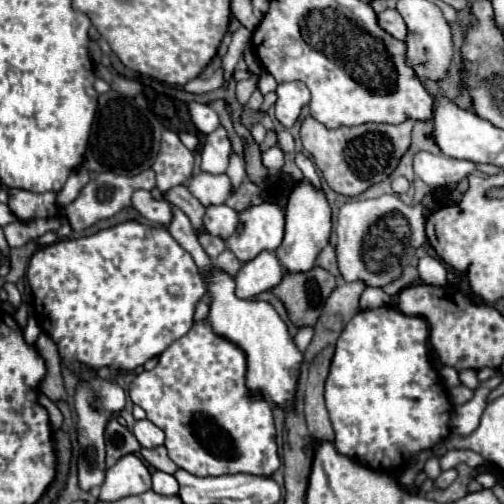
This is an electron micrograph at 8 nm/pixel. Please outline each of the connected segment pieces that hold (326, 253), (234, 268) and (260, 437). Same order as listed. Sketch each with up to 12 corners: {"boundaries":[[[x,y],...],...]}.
{"boundaries":[[[332,245],[320,251],[316,265],[340,277]],[[230,249],[216,257],[216,267],[234,277],[242,263]],[[206,321],[130,399],[199,477],[280,467],[272,405]]]}

